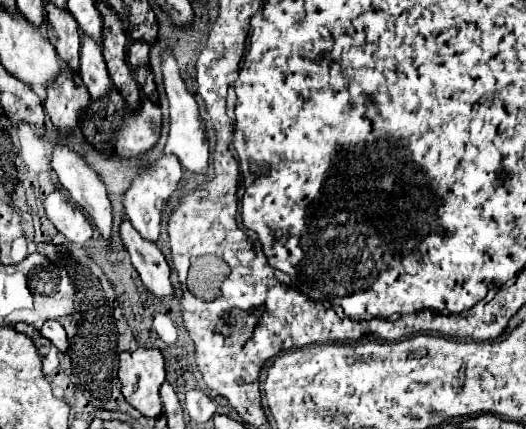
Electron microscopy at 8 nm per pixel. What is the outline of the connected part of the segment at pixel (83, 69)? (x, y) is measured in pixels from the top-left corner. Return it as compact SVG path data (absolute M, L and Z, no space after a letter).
M81 35L81 67L79 67L79 75L85 83L85 87L89 89L93 99L103 97L103 93L107 93L107 89L111 89L111 79L103 61L103 53L101 53L101 45L97 45L93 39Z

